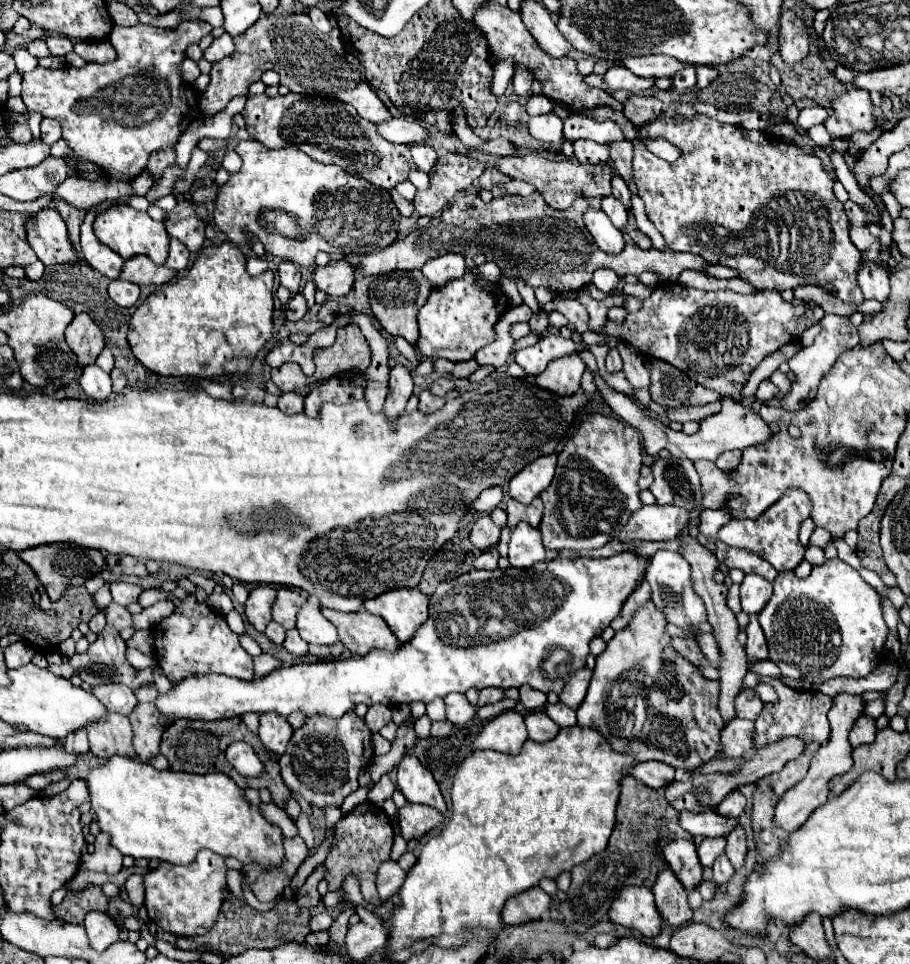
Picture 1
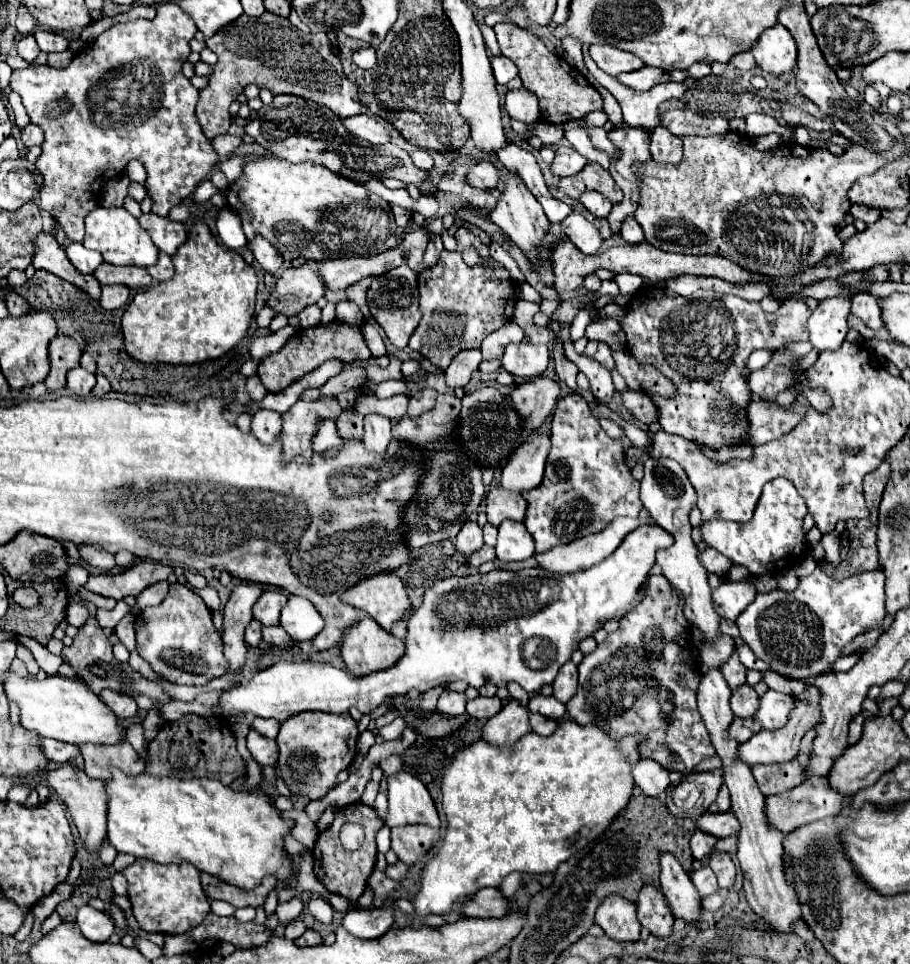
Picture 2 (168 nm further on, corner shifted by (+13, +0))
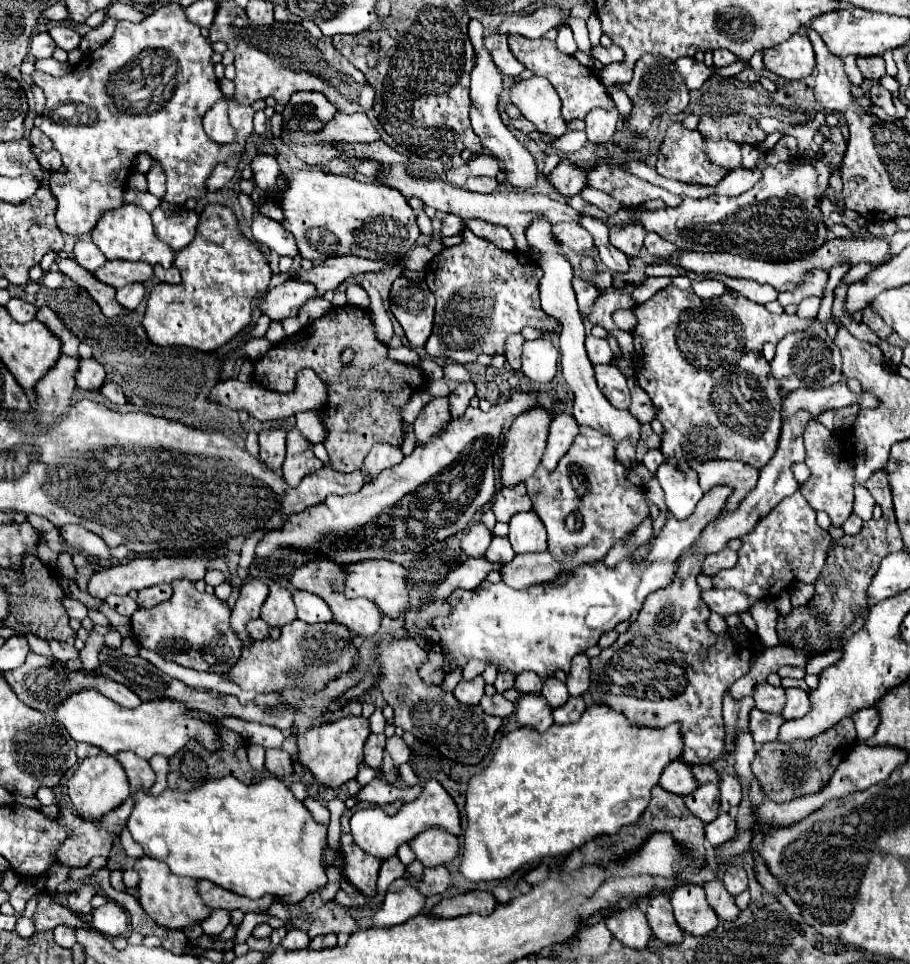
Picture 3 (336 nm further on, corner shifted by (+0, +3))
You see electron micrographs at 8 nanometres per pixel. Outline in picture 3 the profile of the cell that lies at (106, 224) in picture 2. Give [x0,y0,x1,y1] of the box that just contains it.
[92,204,174,268]

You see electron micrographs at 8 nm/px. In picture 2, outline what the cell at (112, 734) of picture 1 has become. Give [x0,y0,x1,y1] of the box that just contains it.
[81,741,145,779]

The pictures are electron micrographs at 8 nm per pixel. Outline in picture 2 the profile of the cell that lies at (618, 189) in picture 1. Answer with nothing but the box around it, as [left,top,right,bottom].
[621,217,643,243]

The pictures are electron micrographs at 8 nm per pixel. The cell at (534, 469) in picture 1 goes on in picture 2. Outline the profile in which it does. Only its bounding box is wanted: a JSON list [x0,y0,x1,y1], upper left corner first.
[501,433,551,491]

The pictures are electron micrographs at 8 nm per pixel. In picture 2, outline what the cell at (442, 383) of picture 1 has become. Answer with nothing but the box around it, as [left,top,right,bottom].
[407,389,437,417]

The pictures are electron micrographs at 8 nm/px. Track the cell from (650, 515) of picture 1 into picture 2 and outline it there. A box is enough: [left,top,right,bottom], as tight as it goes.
[533,517,645,573]

